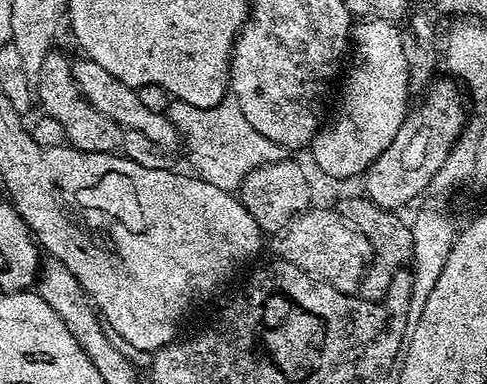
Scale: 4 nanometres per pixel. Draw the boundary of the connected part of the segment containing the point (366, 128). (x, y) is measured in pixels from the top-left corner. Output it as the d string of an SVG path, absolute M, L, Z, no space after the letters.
M368 18L359 21L352 30L352 62L354 67L342 86L342 103L338 106L338 115L334 123L323 125L317 136L308 147L308 153L314 162L330 178L354 178L365 175L367 168L392 144L392 136L404 124L408 113L406 101L412 98L408 62L404 56L402 43L403 31L395 23L385 22L379 18Z

